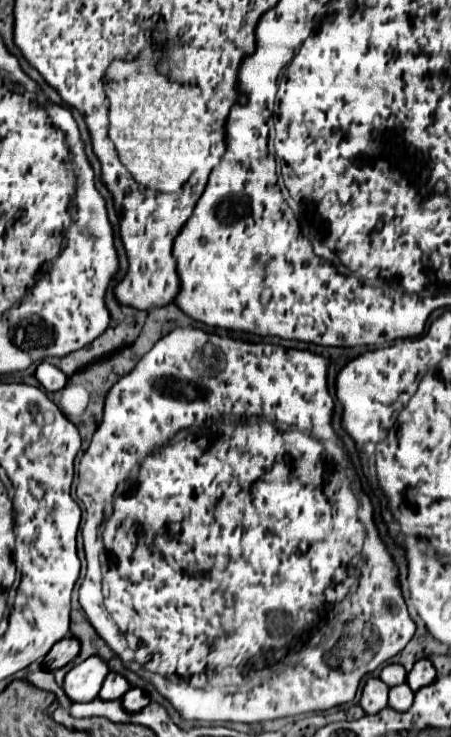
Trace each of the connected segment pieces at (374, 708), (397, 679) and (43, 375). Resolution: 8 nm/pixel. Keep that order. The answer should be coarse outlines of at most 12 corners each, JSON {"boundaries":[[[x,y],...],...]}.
{"boundaries":[[[379,677],[365,681],[359,705],[369,715],[387,707],[389,687]],[[385,665],[381,671],[389,687],[405,683],[403,665]],[[41,363],[35,371],[47,391],[61,391],[67,375],[51,363]]]}

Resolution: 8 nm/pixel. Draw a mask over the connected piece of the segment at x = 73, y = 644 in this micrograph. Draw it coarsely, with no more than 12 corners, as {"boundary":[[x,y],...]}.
{"boundary":[[75,637],[57,641],[45,657],[45,669],[67,665],[81,651]]}

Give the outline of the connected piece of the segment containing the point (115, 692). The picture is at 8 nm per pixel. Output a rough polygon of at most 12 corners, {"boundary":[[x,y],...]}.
{"boundary":[[111,671],[99,691],[105,701],[121,699],[129,681]]}

